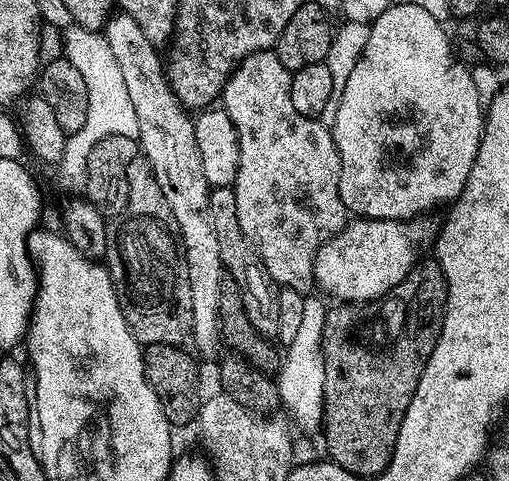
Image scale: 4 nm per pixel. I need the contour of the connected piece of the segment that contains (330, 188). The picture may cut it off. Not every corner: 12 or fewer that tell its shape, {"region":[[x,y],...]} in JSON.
{"region":[[273,49],[230,74],[236,216],[309,295],[345,229],[340,152]]}

